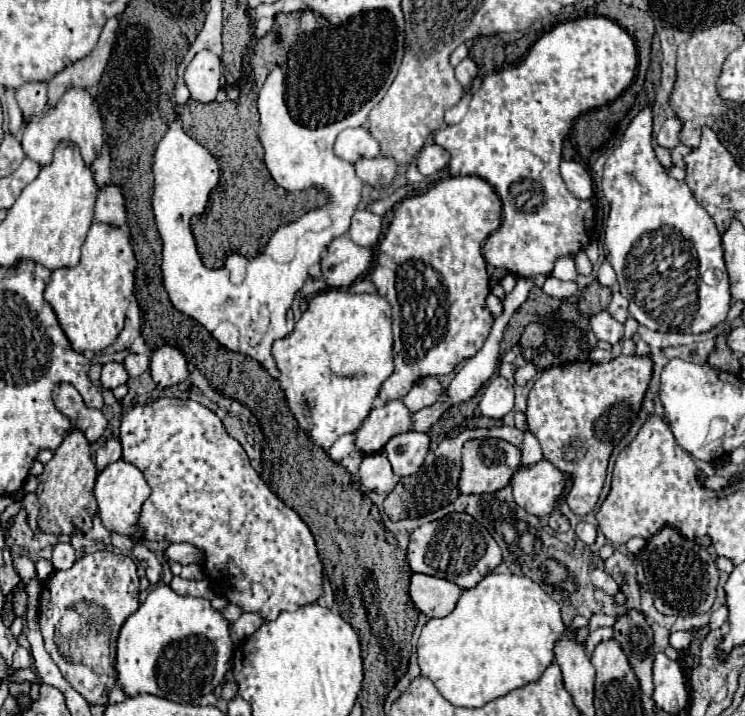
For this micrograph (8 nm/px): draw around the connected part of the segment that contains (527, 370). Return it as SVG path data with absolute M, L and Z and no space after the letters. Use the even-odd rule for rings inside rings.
M525 364L523 368L519 368L519 370L515 372L515 384L517 384L517 386L525 386L525 382L529 382L535 374L537 374L535 366L533 366L533 364Z

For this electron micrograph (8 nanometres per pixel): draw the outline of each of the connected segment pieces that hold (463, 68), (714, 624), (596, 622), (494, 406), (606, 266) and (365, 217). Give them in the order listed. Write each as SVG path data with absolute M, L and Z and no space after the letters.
M465 58L457 68L455 68L455 76L463 86L469 86L473 82L473 78L477 76L477 64L471 58Z
M721 606L719 610L715 610L715 612L711 614L709 630L717 630L717 628L721 628L721 626L725 624L725 620L727 620L727 610L725 610L725 606Z
M593 614L591 618L589 618L589 632L593 632L593 630L597 630L599 626L613 626L615 624L615 618L613 616L607 616L607 614Z
M501 376L489 380L479 402L481 416L501 420L505 414L511 412L511 408L513 408L513 386Z
M603 262L597 270L597 280L601 286L607 286L607 288L613 288L617 284L617 276L615 270L611 268L609 262Z
M359 208L355 214L353 214L353 222L351 222L351 228L349 228L349 238L353 238L353 242L357 242L359 246L369 246L369 248L375 248L381 240L381 234L383 234L383 216L377 216L369 210L363 210Z

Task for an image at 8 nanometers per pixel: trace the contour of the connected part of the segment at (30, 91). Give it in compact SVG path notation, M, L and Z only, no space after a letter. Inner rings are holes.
M27 82L15 90L15 96L25 120L29 114L41 114L47 106L47 82Z

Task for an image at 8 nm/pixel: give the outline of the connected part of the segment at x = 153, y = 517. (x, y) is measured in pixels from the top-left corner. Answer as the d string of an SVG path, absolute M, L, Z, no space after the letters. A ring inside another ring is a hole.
M193 400L163 404L159 410L157 406L153 408L147 418L121 420L123 460L137 466L151 486L151 496L145 500L139 518L145 540L189 542L205 550L205 576L213 592L227 596L229 602L241 606L243 612L257 612L265 620L273 620L283 610L293 612L315 602L323 594L323 564L307 524L297 512L287 508L251 468L245 450L225 432L217 414Z

